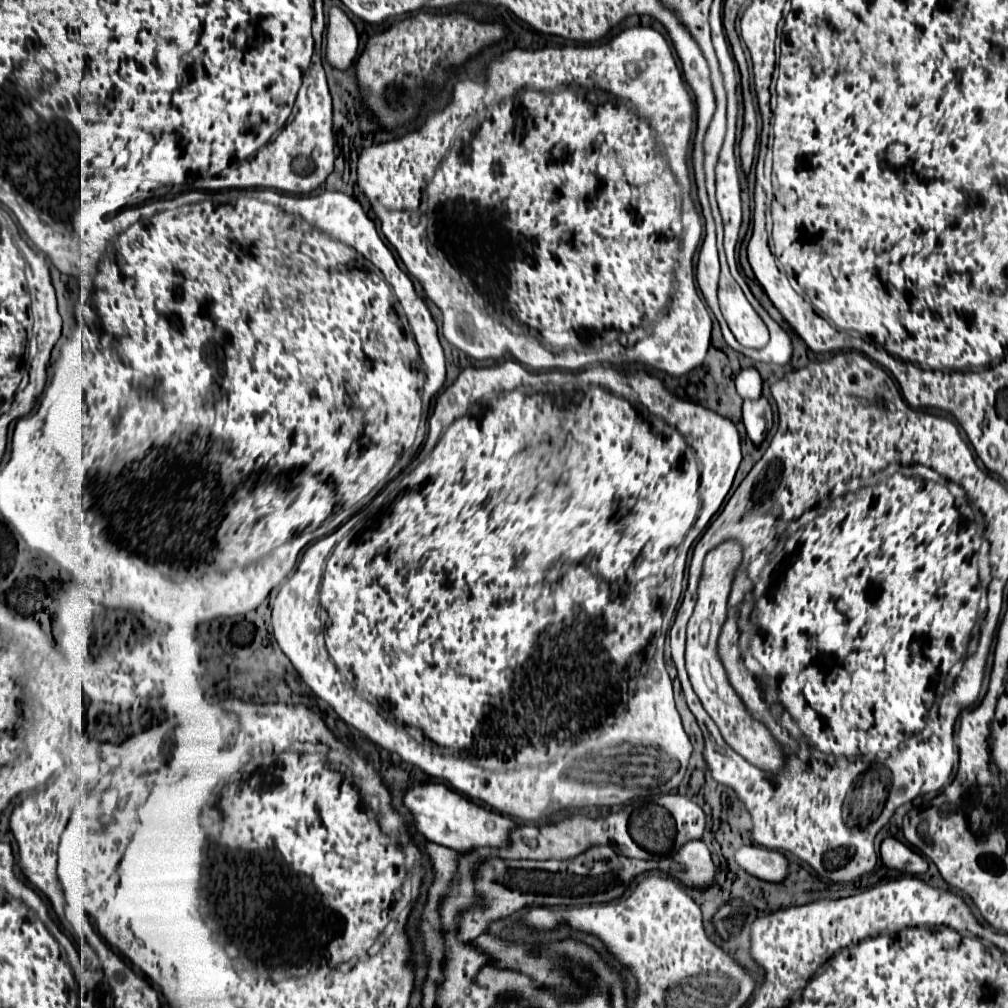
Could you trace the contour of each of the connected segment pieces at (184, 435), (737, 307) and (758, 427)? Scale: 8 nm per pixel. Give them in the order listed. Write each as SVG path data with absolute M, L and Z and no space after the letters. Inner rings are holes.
M228 189L218 191L218 193L208 193L208 191L190 191L190 193L182 193L182 195L178 195L176 199L170 199L170 201L154 201L154 203L146 203L146 205L140 205L140 207L132 207L132 209L124 209L124 211L120 211L120 217L118 217L118 223L114 225L114 233L112 233L112 237L110 237L110 241L106 243L106 259L102 259L100 263L98 263L98 273L96 273L96 277L94 277L94 293L92 293L92 297L90 297L90 301L92 301L92 307L94 307L94 311L96 311L96 315L98 315L98 333L100 333L100 337L98 337L98 343L90 349L90 351L94 351L94 361L102 361L102 363L92 363L90 365L90 369L92 369L92 381L90 381L90 387L86 389L86 405L88 405L88 417L90 417L90 437L88 437L88 463L90 463L90 467L92 467L92 477L88 477L88 493L92 495L92 499L94 499L94 505L92 505L92 509L94 509L94 513L100 517L100 523L104 525L104 531L106 531L106 535L108 535L108 539L112 541L112 543L116 543L120 549L130 549L132 553L128 553L126 551L126 555L130 555L130 557L154 557L154 553L172 553L174 555L174 559L176 557L180 557L182 559L182 565L170 565L170 577L174 575L174 577L178 577L178 571L176 569L180 569L180 567L188 567L188 569L192 569L192 573L196 573L194 577L200 577L202 573L208 573L210 569L212 571L222 571L222 569L232 569L232 565L246 565L246 567L236 567L236 569L232 569L232 571L226 571L226 573L208 573L208 575L204 575L204 577L200 577L200 579L186 579L184 581L184 585L180 585L180 593L176 593L176 589L168 589L168 601L166 601L166 577L164 575L160 575L160 573L156 573L156 571L142 571L142 569L138 569L138 567L134 567L132 569L132 573L128 573L126 577L122 577L120 579L120 583L116 583L116 587L114 589L110 589L108 587L108 591L104 593L104 605L106 607L110 607L110 609L130 609L130 611L142 611L142 613L146 613L146 615L150 615L154 621L160 621L160 623L166 623L166 625L174 625L174 623L184 623L184 617L192 617L192 623L194 625L198 625L200 621L210 621L210 619L216 619L216 617L232 617L232 615L242 615L242 613L248 613L248 611L254 611L258 605L262 605L264 601L266 601L266 597L268 597L268 593L294 569L294 565L296 565L296 559L298 559L298 553L302 551L302 547L304 545L308 545L312 539L316 539L316 537L310 537L310 533L320 533L322 531L322 535L328 535L326 533L326 529L330 527L330 525L334 525L334 523L330 523L330 517L334 517L334 515L338 515L338 513L342 513L344 509L350 509L352 505L356 505L362 497L366 497L390 471L392 471L392 467L398 463L398 459L402 457L402 453L404 451L408 451L410 447L412 447L412 443L414 443L414 437L416 437L416 429L418 429L418 421L420 421L420 409L422 409L422 401L424 403L430 403L430 399L444 387L444 379L446 379L446 367L444 367L444 351L442 351L442 345L440 345L440 341L438 341L438 333L436 333L436 321L432 319L432 315L430 315L430 311L428 311L428 307L426 307L426 303L424 303L424 299L416 293L416 289L414 289L414 285L412 285L412 281L410 281L410 277L398 267L398 263L396 263L396 259L394 259L394 255L392 255L392 251L384 245L384 241L380 239L380 235L378 235L378 231L376 231L376 225L374 225L374 221L368 217L367 213L364 211L362 205L358 203L358 200L353 197L348 197L348 195L344 195L344 193L338 193L338 191L326 191L326 193L320 193L320 195L285 195L279 193L273 189ZM390 287L392 287L392 291L394 291L394 295L398 297L398 301L402 303L402 307L404 307L404 313L406 313L406 317L402 317L400 315L400 311L398 311L398 305L396 305L396 297L392 297L392 291L390 291ZM132 463L132 477L130 477L130 471L126 471L124 469L124 465L130 465ZM106 517L110 517L112 521L116 521L116 525L108 525L106 523Z
M718 247L718 251L720 251L720 265L722 265L720 281L718 281L718 303L722 315L738 343L754 345L756 337L768 337L768 327L764 325L760 315L752 309L740 285L730 275L724 249Z
M760 397L756 401L744 401L742 419L752 443L760 445L772 427L772 407L768 399Z

